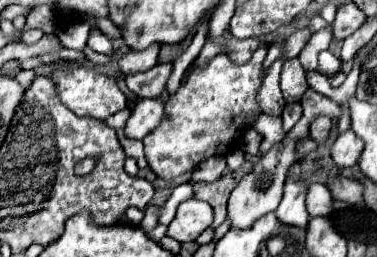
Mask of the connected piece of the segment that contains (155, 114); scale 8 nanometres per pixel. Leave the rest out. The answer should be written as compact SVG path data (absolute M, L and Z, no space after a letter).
M139 99L131 109L131 115L125 125L125 137L143 139L163 117L163 103L159 99Z

